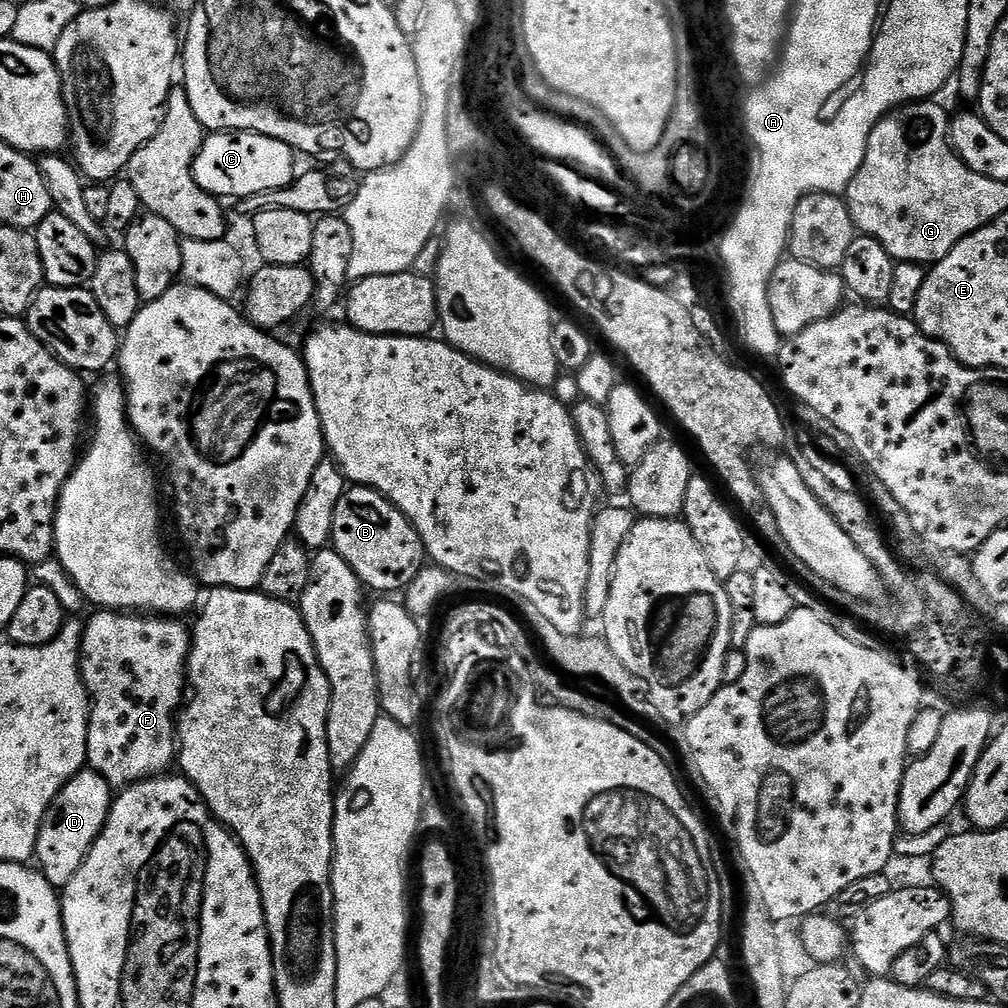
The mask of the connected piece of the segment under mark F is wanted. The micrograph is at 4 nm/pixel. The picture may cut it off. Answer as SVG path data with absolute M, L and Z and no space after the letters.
M96 610L93 613L84 624L84 637L80 642L80 673L92 699L86 738L87 767L102 774L113 790L123 790L140 780L149 780L151 776L165 775L177 759L176 719L186 696L190 632L180 625L179 619L159 614L129 614L119 610Z

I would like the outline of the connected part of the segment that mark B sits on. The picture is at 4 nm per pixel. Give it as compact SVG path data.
M349 487L338 498L338 507L334 509L334 526L332 527L331 547L342 557L346 564L354 570L365 589L372 588L376 594L396 594L407 589L410 582L426 564L426 549L420 541L420 536L414 530L414 526L404 517L399 510L390 503L385 496L380 495L373 488Z

